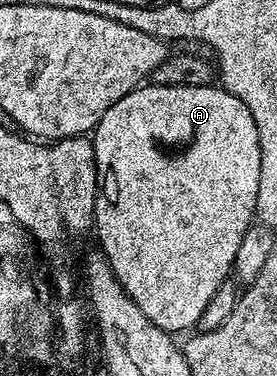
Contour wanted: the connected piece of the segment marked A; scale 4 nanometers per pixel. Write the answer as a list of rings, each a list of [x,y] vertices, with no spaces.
[[[142,84],[127,92],[123,100],[115,100],[91,131],[91,141],[97,161],[97,206],[93,209],[93,226],[97,230],[96,245],[107,256],[119,284],[139,304],[139,309],[151,324],[170,332],[192,331],[198,325],[203,310],[212,296],[233,273],[235,252],[243,244],[243,236],[255,222],[255,196],[259,193],[259,132],[255,128],[255,116],[247,112],[247,104],[239,96],[231,96],[217,84],[208,86],[155,86]]]

